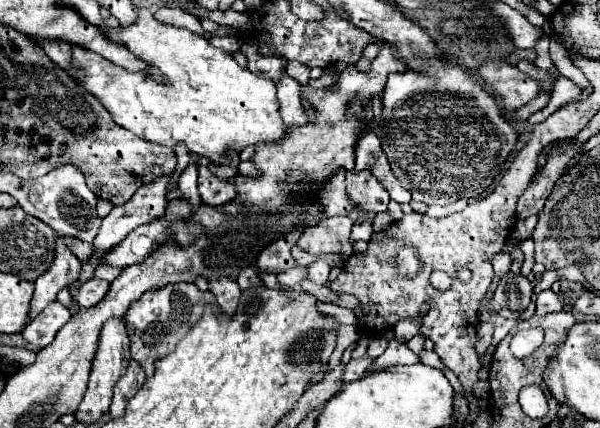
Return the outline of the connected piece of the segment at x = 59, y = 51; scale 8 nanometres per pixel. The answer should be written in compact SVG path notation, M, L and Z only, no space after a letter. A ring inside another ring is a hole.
M39 40L39 44L55 64L59 64L61 68L69 66L69 62L71 62L71 44L69 42L63 42L63 40Z

